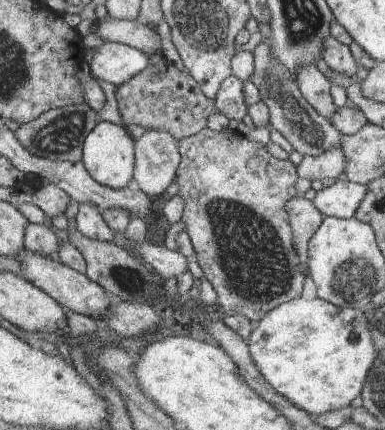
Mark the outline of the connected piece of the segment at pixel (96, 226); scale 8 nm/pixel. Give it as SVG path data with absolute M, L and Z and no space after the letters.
M79 204L79 211L75 217L77 229L90 239L114 242L116 239L115 231L108 227L102 212L100 207L96 207L96 205Z

